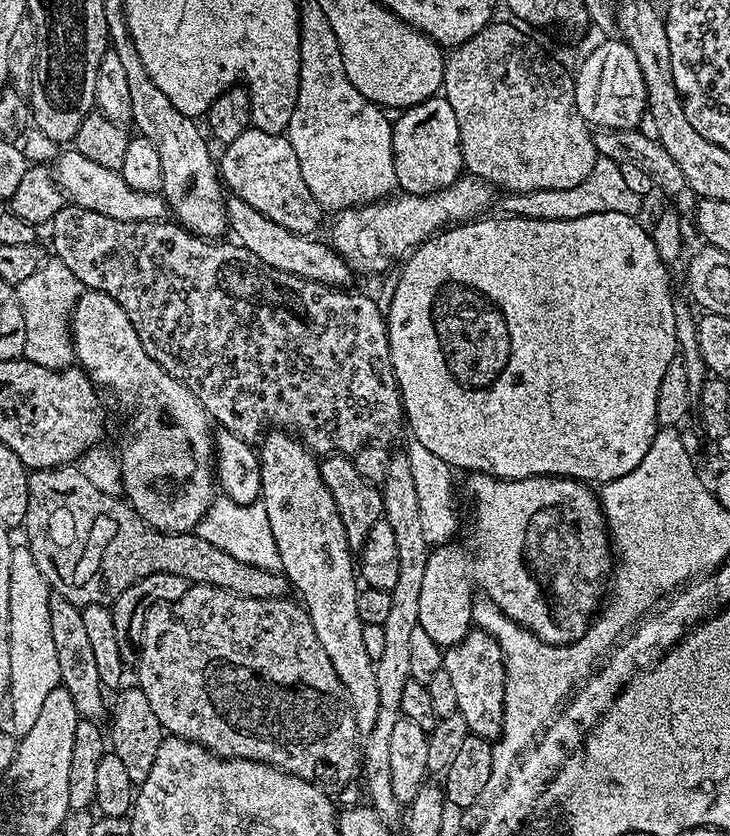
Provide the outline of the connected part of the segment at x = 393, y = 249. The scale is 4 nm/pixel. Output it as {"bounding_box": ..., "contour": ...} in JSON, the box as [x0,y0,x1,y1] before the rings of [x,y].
{"bounding_box":[330,174,494,273],"contour":[[[464,174],[450,186],[425,196],[393,194],[372,204],[343,208],[331,217],[330,243],[357,273],[384,272],[395,260],[403,261],[409,253],[445,226],[455,226],[483,217],[493,207],[492,192],[494,193],[493,185],[477,176]]]}

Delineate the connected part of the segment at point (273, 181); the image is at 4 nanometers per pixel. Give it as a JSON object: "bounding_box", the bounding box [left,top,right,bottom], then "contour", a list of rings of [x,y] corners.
{"bounding_box":[218,126,322,234],"contour":[[[249,126],[238,138],[230,141],[223,151],[218,156],[218,171],[231,195],[242,198],[242,202],[250,202],[254,210],[278,222],[278,226],[286,226],[286,230],[305,234],[317,231],[315,228],[320,224],[322,209],[306,187],[298,166],[298,154],[294,154],[294,146],[290,146],[287,135],[275,136]]]}

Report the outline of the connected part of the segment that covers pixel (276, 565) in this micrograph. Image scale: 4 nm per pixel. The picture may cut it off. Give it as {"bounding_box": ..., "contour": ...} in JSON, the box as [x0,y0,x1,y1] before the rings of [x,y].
{"bounding_box":[194,495,280,571],"contour":[[[217,495],[207,508],[204,517],[196,524],[194,531],[196,535],[205,538],[206,542],[226,551],[240,562],[258,566],[260,569],[272,571],[280,569],[278,546],[275,545],[274,534],[271,533],[270,520],[263,503],[236,503],[226,495]]]}

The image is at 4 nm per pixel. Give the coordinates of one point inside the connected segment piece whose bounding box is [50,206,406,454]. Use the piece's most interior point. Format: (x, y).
(257, 346)

